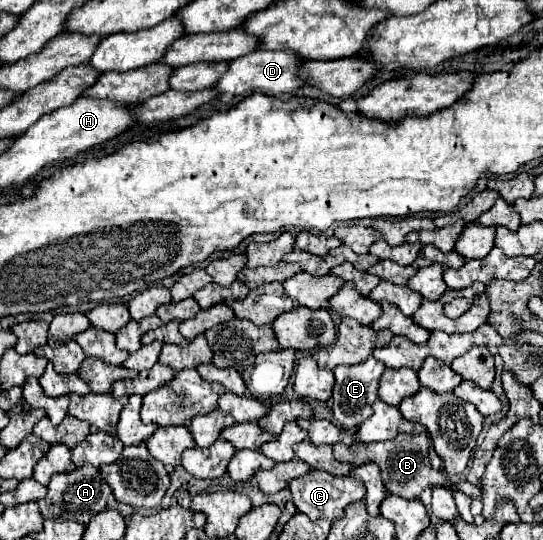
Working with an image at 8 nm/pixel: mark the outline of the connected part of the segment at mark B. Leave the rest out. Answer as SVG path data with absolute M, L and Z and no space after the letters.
M399 434L393 440L387 442L375 442L375 444L335 444L333 446L333 454L339 462L347 462L347 464L367 464L367 462L377 462L381 466L381 476L385 482L385 488L389 490L389 494L397 494L401 498L407 500L415 500L419 498L419 494L429 488L429 486L447 486L453 490L459 514L463 516L465 522L473 522L473 514L469 512L471 508L471 496L465 496L461 492L457 492L453 488L453 484L447 482L447 478L443 476L441 470L433 470L429 466L429 438L425 434Z

